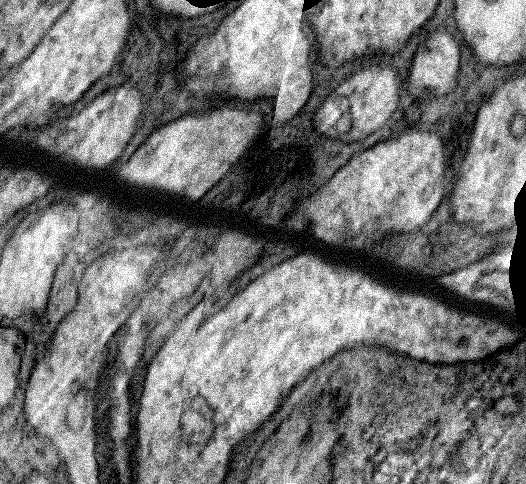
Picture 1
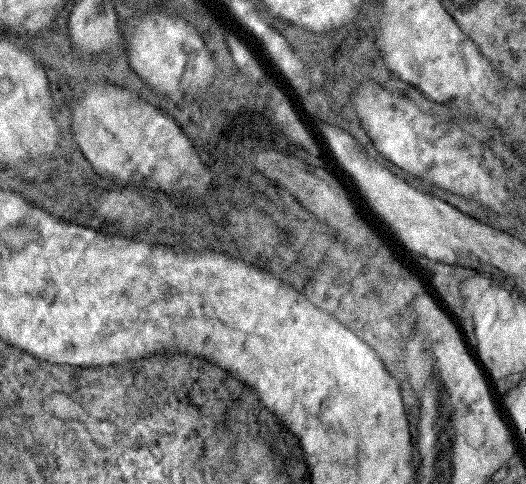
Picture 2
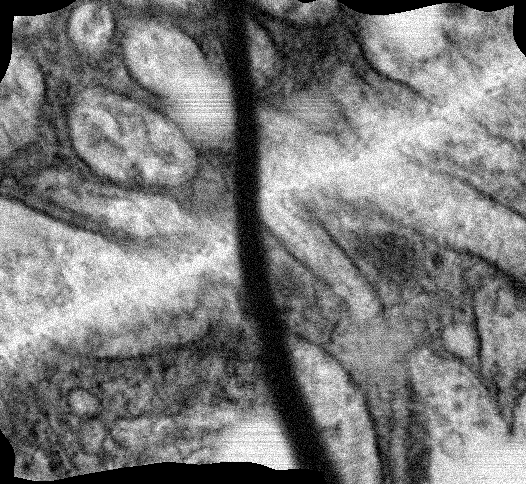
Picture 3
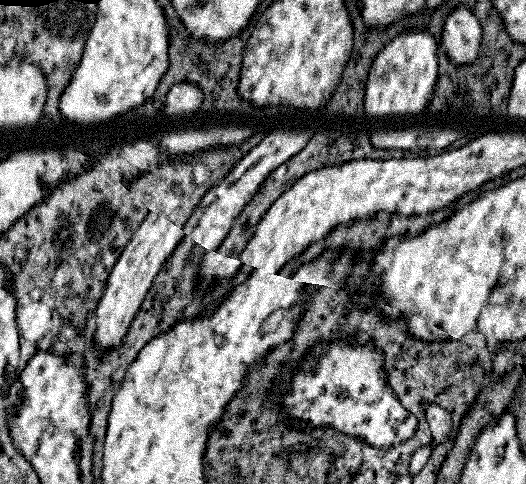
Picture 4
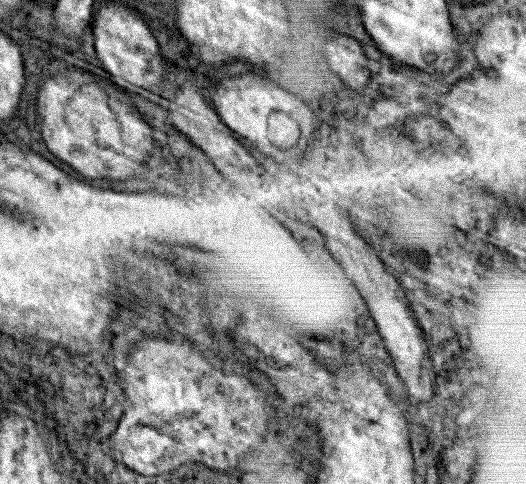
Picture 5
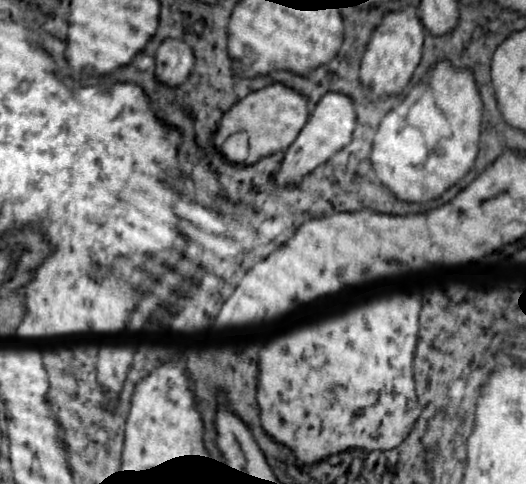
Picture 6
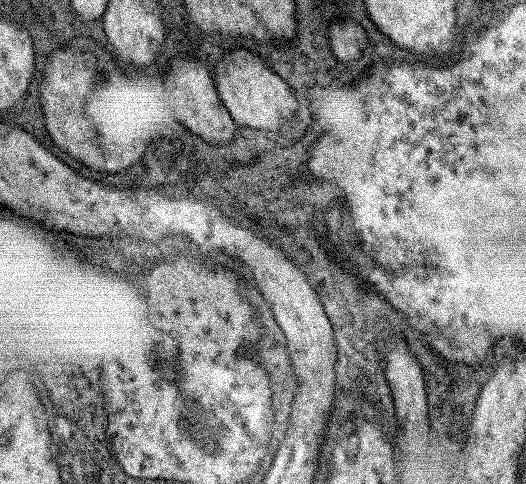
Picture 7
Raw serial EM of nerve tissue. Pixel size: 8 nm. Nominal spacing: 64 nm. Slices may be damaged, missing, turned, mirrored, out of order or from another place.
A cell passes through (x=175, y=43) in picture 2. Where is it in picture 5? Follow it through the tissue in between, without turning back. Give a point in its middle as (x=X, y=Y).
(x=123, y=44)

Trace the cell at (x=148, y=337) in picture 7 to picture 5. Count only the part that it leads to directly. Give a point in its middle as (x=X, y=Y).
(x=179, y=410)

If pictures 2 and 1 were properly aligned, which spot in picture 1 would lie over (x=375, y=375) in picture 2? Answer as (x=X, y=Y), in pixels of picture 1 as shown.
(x=172, y=352)

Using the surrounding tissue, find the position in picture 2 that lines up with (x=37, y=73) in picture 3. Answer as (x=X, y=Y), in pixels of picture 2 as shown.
(x=38, y=66)

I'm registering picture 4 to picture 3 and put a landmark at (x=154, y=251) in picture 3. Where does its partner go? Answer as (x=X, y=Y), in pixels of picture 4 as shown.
(x=409, y=224)

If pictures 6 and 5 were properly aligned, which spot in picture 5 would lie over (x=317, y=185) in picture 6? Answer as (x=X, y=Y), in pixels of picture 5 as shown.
(x=199, y=168)

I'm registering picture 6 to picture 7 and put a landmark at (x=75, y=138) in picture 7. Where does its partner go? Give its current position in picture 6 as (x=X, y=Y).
(x=452, y=160)

